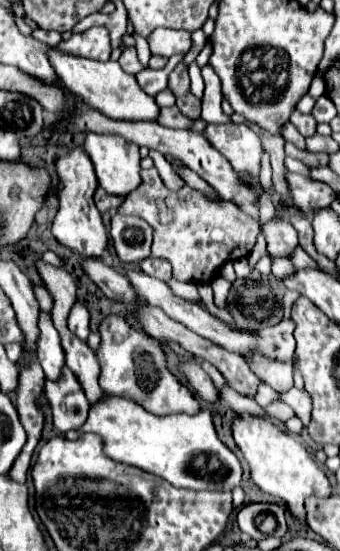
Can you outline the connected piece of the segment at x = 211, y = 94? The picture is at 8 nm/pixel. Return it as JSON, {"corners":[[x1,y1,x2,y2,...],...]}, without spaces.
{"corners":[[210,65,202,67,202,77,206,83,202,97,201,117,207,123,223,124,230,121,230,117,222,113,222,91,220,91,220,79,212,71]]}

